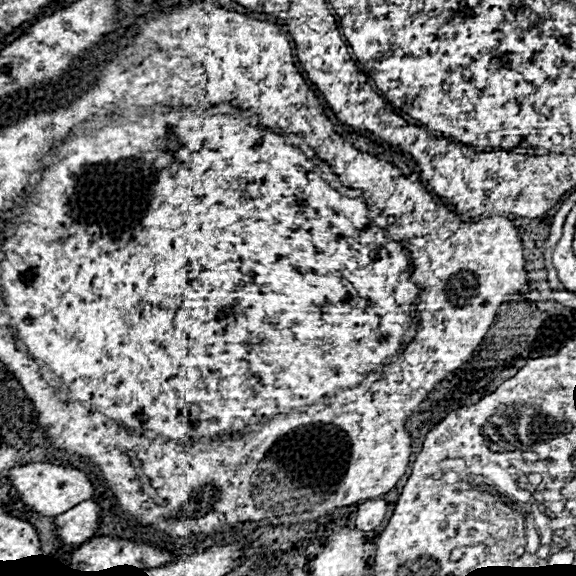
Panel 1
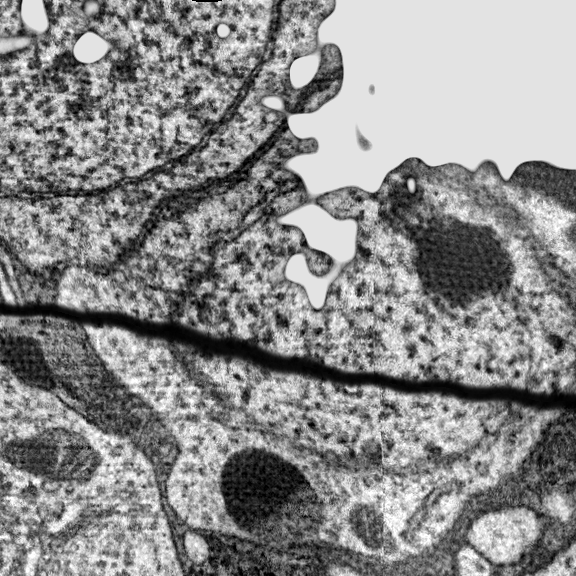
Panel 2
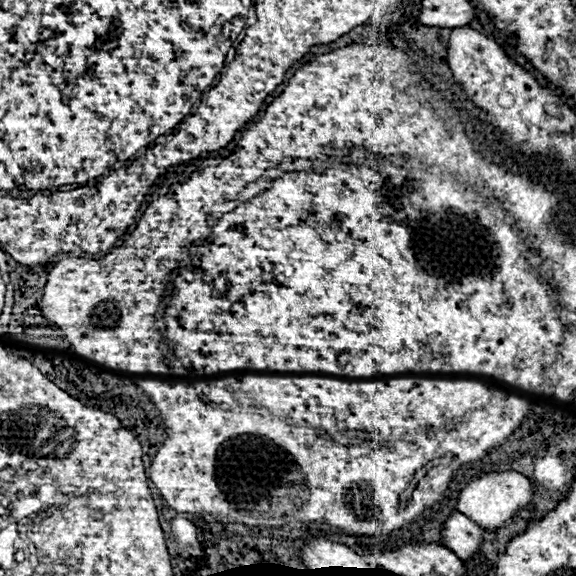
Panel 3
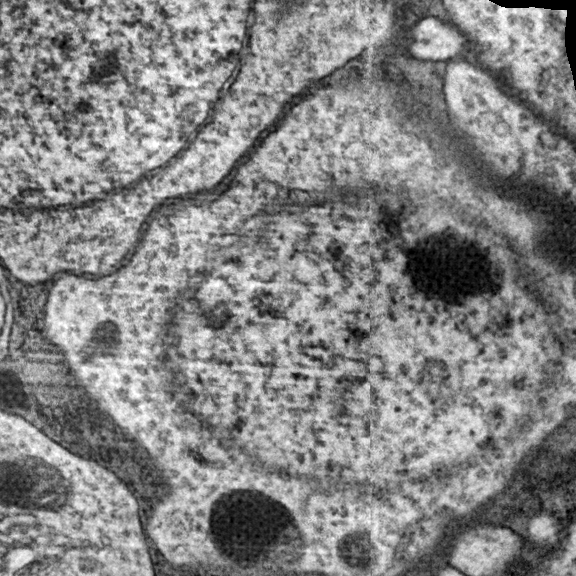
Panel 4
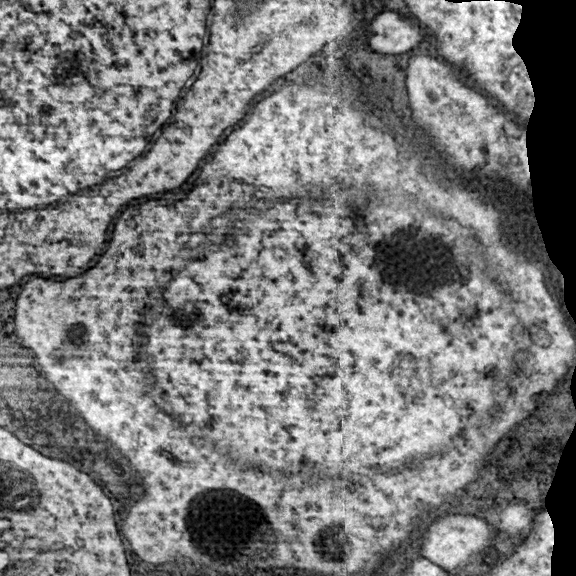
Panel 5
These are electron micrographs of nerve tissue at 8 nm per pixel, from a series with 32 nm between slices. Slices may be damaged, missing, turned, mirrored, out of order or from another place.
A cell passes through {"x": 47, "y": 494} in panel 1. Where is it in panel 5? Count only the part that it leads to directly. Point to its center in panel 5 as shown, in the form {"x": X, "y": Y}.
{"x": 449, "y": 544}

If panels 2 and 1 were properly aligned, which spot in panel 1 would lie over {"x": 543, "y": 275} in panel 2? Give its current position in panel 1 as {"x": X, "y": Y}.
{"x": 36, "y": 208}

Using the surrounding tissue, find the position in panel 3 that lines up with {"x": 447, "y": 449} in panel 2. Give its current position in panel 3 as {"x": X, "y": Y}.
{"x": 440, "y": 424}

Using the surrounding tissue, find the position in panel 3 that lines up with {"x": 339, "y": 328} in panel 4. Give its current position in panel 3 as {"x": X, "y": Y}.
{"x": 341, "y": 299}

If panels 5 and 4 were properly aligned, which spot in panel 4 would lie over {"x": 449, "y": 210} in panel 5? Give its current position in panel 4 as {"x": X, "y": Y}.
{"x": 483, "y": 218}

